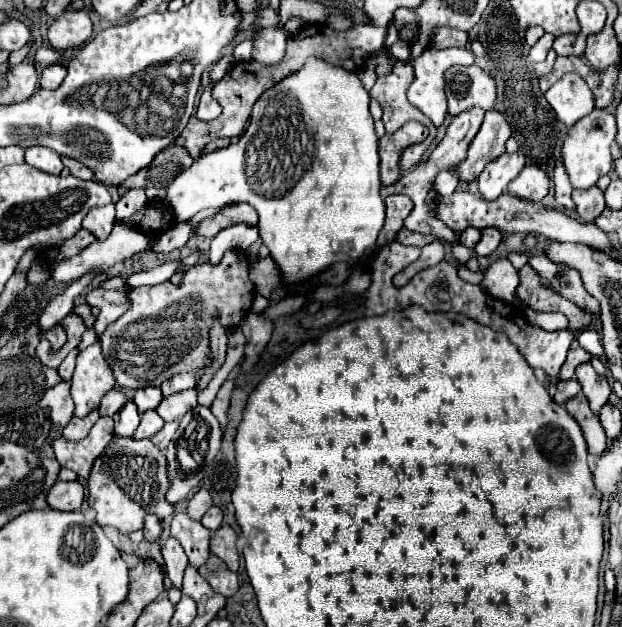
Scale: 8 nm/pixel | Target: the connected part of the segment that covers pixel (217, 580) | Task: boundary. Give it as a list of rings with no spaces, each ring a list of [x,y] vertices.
[[[212,555],[198,571],[210,583],[210,587],[216,593],[220,593],[224,597],[232,597],[238,591],[238,577],[236,577],[236,573],[228,571],[228,567],[218,557]]]

